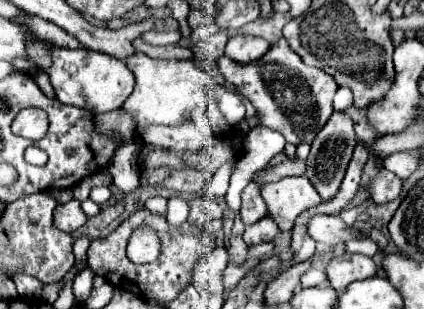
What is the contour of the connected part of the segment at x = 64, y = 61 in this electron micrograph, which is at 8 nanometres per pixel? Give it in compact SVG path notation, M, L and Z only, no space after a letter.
M58 48L54 54L50 52L50 60L52 64L46 74L56 92L56 100L60 100L62 104L90 108L94 114L102 114L120 108L134 90L134 74L122 60L112 58L108 54L94 52L88 48Z

